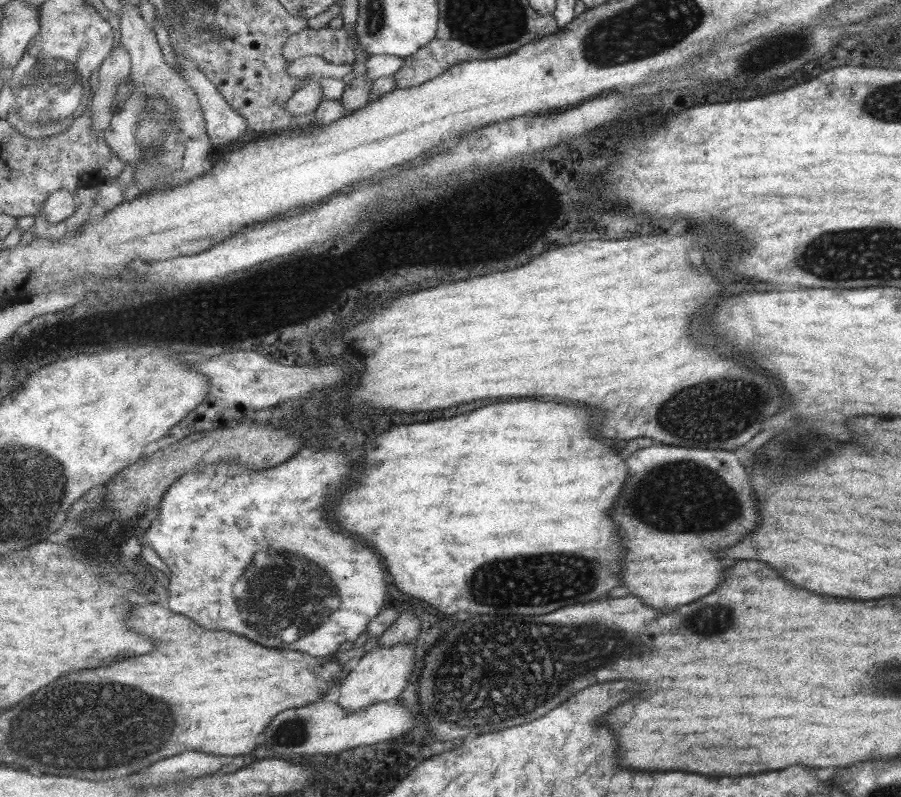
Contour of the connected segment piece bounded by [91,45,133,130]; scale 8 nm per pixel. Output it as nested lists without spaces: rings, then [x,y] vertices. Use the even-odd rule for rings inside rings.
[[[121,45],[113,50],[110,57],[103,62],[96,75],[96,94],[92,100],[91,110],[96,129],[105,130],[111,123],[115,112],[115,96],[119,92],[119,84],[131,80],[133,62],[131,54],[125,46]]]

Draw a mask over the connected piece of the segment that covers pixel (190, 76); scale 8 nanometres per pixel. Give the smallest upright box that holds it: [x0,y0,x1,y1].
[178,56,247,154]

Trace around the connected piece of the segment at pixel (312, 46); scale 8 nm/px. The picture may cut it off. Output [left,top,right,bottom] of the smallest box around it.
[283,27,365,65]

